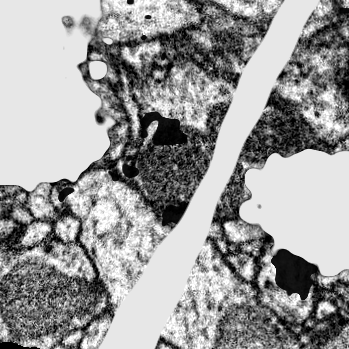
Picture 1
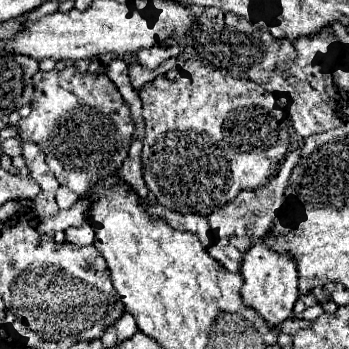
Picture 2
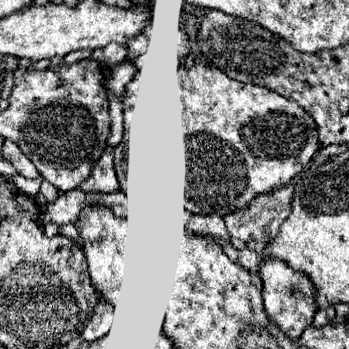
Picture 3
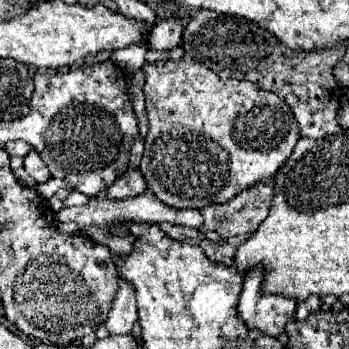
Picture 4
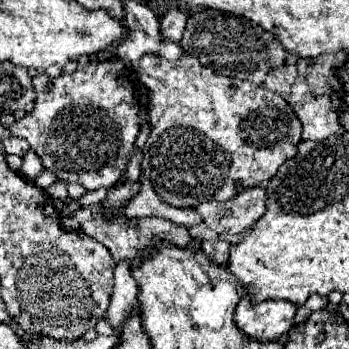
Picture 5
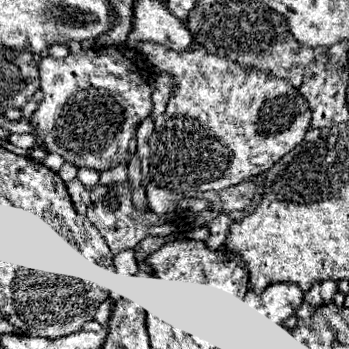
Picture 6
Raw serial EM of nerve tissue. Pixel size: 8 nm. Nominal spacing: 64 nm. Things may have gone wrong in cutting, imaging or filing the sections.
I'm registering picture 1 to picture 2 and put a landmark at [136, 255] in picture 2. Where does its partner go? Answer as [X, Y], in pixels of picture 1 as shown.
[115, 246]

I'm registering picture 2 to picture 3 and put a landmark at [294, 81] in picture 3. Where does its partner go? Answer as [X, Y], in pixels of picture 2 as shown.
[275, 72]

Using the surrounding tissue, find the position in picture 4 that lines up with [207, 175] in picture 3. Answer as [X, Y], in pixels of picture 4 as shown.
[188, 170]

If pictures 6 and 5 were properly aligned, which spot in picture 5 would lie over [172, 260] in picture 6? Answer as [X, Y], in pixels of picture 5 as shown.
[169, 276]

